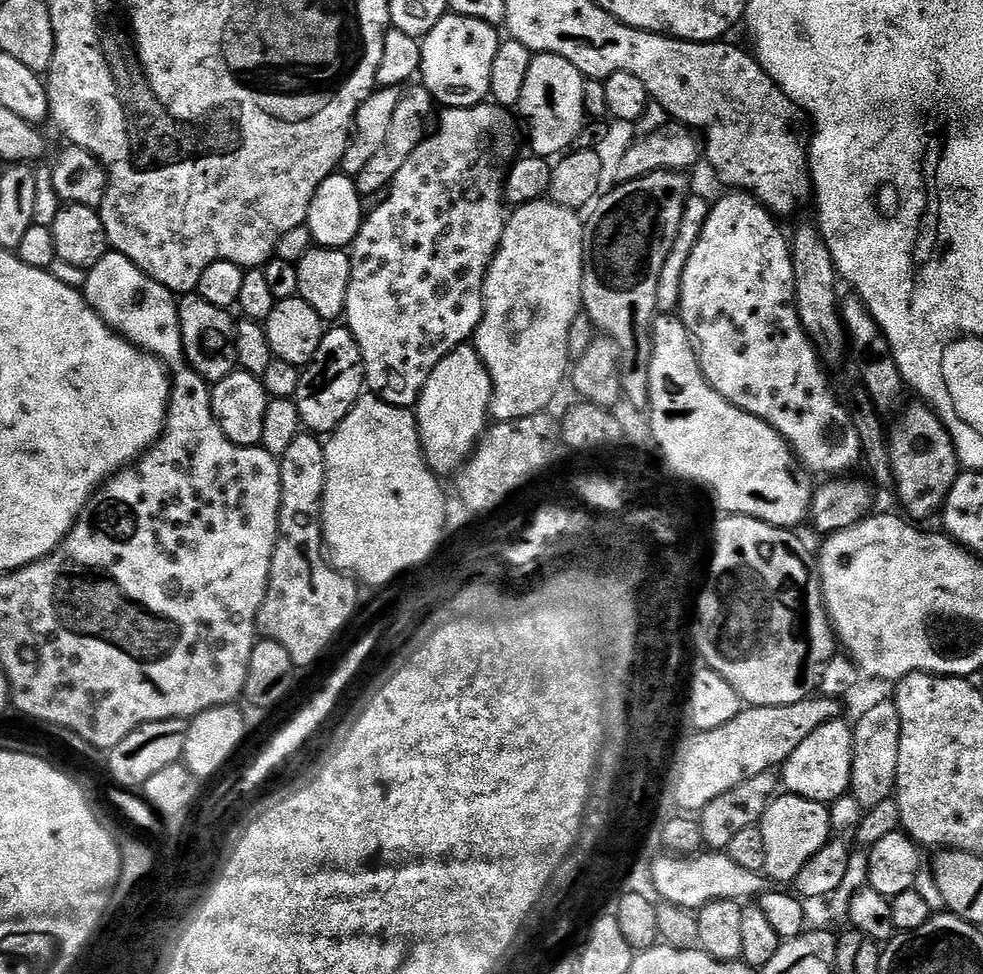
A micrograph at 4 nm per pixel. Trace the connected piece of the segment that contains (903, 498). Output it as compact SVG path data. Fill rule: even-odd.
M917 404L908 409L900 424L888 434L888 450L902 509L913 521L930 517L943 507L962 471L950 434L931 407Z

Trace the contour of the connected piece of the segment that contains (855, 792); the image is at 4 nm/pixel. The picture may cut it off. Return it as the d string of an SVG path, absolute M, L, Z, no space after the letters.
M888 699L870 705L861 714L860 721L855 721L852 737L854 738L854 758L850 795L858 798L858 802L867 810L879 806L881 802L893 799L896 791L898 746L902 738L902 730L895 703Z

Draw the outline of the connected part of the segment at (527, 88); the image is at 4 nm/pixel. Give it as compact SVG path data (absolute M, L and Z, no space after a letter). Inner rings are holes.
M541 52L533 55L530 70L526 70L526 80L522 82L520 99L514 108L524 119L524 128L528 131L531 150L537 157L556 158L567 153L575 145L580 131L586 123L584 110L585 77L566 58Z

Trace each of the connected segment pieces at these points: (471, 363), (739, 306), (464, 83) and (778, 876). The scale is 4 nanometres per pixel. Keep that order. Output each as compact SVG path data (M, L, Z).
M475 347L456 348L434 366L414 405L420 446L433 472L455 473L463 468L489 427L491 407L492 379Z
M732 190L727 194L721 195L711 205L701 236L697 238L697 244L689 256L689 261L686 262L686 268L684 272L679 273L681 294L678 315L684 321L684 325L688 328L689 334L692 335L693 341L698 345L702 374L706 378L708 385L718 394L722 394L722 398L726 398L734 406L741 408L743 412L749 412L752 416L765 420L774 430L778 430L780 437L792 448L800 463L808 469L809 473L815 474L817 477L819 477L818 475L824 476L820 478L843 477L845 474L851 473L848 471L856 463L861 463L862 434L852 425L852 420L848 417L848 412L844 409L843 402L836 397L836 392L832 389L832 384L828 381L827 374L824 373L826 365L798 318L796 287L794 286L794 266L792 265L792 249L789 237L786 235L786 232L784 236L783 230L776 225L778 223L777 217L769 212L760 201L754 199L749 192Z
M449 14L434 26L420 40L420 71L419 79L422 87L432 95L437 105L446 108L469 108L475 104L483 104L490 96L490 69L494 66L494 54L498 54L502 36L491 24L482 22L478 18Z
M791 794L777 795L770 806L766 806L766 814L762 814L758 827L766 845L763 875L776 886L795 882L798 870L802 870L802 866L806 866L806 862L810 862L810 858L814 858L814 854L818 854L818 850L822 850L822 846L826 846L834 836L829 805Z

